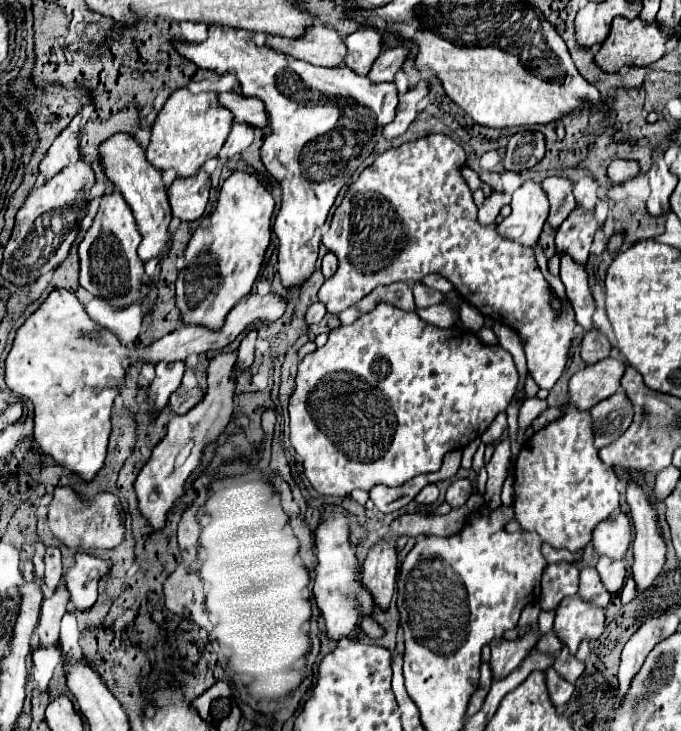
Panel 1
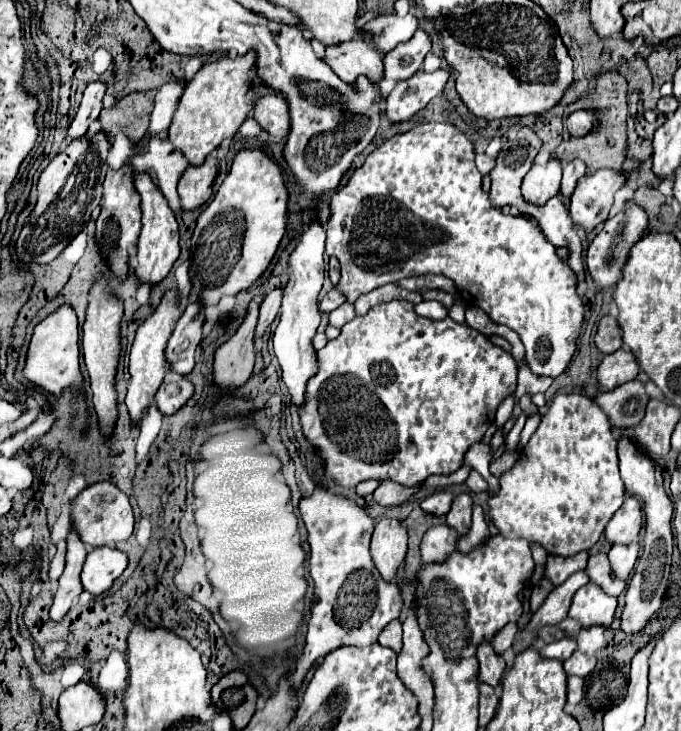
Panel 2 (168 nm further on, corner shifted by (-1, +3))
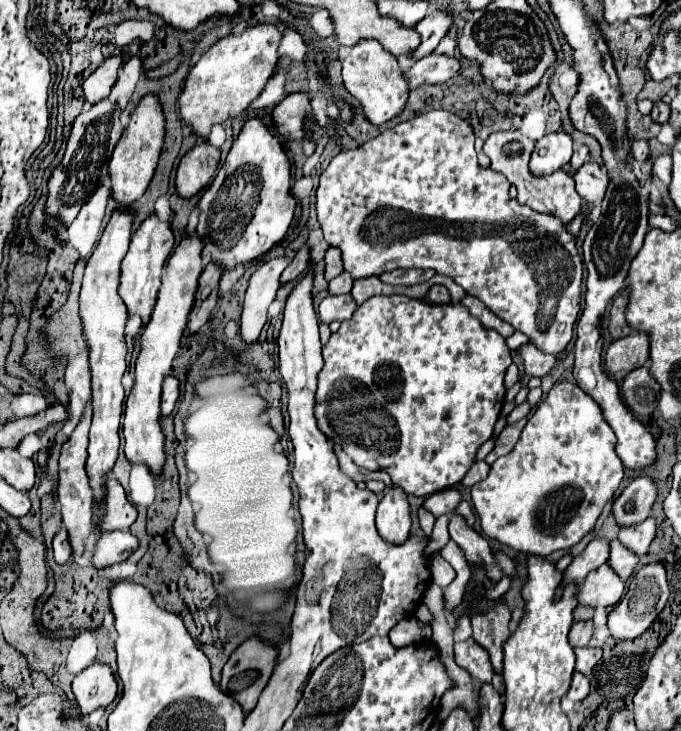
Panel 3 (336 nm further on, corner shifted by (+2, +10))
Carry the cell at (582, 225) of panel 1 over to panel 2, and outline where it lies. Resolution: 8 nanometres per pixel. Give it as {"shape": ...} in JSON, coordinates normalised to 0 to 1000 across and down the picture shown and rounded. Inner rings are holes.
{"shape":[[[877,233],[859,238],[838,268],[838,298],[844,306],[868,317],[880,304],[888,304],[900,282],[900,265],[918,252],[921,235],[915,233]]]}

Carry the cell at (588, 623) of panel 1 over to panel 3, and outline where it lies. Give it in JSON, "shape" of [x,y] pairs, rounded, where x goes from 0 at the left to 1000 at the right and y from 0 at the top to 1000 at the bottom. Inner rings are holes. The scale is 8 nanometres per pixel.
{"shape":[[[881,773],[849,806],[849,825],[863,830],[902,830],[916,811],[916,798],[899,784],[893,773]]]}

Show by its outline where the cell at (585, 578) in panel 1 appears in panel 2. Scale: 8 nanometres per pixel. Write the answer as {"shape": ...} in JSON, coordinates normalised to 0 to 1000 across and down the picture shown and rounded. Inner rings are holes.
{"shape":[[[871,758],[865,761],[865,772],[862,772],[862,785],[868,791],[868,796],[874,796],[877,802],[883,802],[891,813],[897,815],[909,815],[918,804],[921,796],[909,793],[894,774],[891,758]]]}

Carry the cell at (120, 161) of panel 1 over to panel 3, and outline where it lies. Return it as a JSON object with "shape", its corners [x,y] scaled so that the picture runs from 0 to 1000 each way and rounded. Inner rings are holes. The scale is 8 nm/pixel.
{"shape":[[[229,291],[217,294],[209,308],[200,313],[194,330],[191,330],[191,341],[179,357],[179,382],[176,382],[176,406],[182,409],[188,428],[200,428],[209,434],[209,445],[217,442],[217,434],[226,423],[229,415],[229,401],[235,395],[235,379],[238,379],[238,368],[244,354],[250,352],[253,341],[256,341],[256,319],[250,313],[247,302],[232,300]]]}

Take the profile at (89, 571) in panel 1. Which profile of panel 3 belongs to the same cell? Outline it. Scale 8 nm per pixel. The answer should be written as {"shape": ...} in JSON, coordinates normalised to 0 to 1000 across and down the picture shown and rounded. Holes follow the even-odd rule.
{"shape":[[[191,726],[150,729],[138,743],[135,773],[141,778],[185,767],[203,751],[203,737]]]}

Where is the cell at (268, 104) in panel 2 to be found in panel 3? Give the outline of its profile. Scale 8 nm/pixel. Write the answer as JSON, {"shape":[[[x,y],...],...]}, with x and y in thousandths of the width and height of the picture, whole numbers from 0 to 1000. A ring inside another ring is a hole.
{"shape":[[[423,127],[399,149],[399,168],[405,182],[441,193],[446,187],[446,160],[455,152],[455,133],[449,127]]]}

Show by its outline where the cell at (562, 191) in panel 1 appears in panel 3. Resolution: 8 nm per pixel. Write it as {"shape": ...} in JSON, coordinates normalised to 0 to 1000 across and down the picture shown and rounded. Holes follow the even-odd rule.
{"shape":[[[846,198],[843,212],[840,212],[840,218],[837,218],[837,231],[840,231],[840,234],[852,231],[863,218],[866,218],[866,212],[863,212],[863,201],[860,201],[860,198]]]}

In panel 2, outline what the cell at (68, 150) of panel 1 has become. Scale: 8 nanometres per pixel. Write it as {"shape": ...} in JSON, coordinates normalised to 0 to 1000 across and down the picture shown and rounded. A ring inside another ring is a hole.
{"shape":[[[134,112],[125,126],[122,126],[122,137],[119,145],[113,150],[110,164],[101,172],[101,189],[113,189],[122,186],[131,175],[131,170],[145,159],[148,148],[151,148],[151,131],[154,131],[157,115],[154,112]]]}

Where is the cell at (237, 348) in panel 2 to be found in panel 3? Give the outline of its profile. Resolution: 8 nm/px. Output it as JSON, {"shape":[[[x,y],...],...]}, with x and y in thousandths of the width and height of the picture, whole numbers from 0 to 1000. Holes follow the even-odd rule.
{"shape":[[[408,352],[391,357],[379,371],[367,379],[364,398],[358,406],[355,434],[352,434],[352,461],[358,469],[373,469],[391,442],[394,417],[402,412],[405,398],[411,395],[411,373],[423,363],[423,354]]]}

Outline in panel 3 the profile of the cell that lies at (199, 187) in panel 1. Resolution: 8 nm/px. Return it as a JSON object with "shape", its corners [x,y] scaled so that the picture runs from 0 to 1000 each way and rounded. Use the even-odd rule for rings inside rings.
{"shape":[[[305,196],[282,201],[261,226],[258,234],[258,261],[264,269],[279,272],[294,264],[320,231],[323,207]]]}

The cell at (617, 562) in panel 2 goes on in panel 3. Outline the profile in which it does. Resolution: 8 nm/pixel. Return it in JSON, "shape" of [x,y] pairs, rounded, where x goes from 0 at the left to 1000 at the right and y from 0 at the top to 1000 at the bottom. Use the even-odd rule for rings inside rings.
{"shape":[[[952,707],[952,710],[943,713],[940,718],[910,724],[907,737],[910,737],[910,743],[913,743],[922,754],[928,754],[931,759],[943,762],[943,759],[952,754],[954,740],[960,737],[960,726],[963,726],[963,713],[960,713],[957,707]]]}

